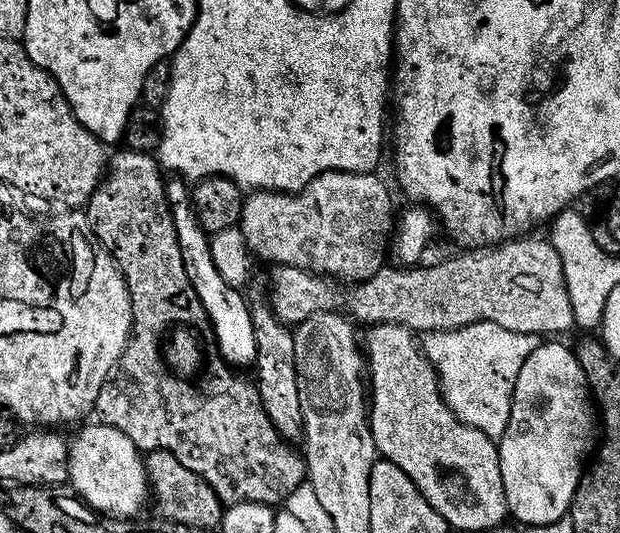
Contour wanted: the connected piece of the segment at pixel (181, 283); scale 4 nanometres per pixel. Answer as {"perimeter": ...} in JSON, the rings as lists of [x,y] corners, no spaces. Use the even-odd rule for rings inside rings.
{"perimeter":[[[121,149],[107,160],[106,174],[86,204],[91,234],[108,250],[123,273],[132,306],[132,333],[119,363],[98,393],[95,414],[100,414],[99,422],[126,433],[141,453],[174,453],[186,469],[198,473],[210,484],[221,504],[283,504],[305,482],[303,454],[281,439],[278,429],[274,429],[270,417],[266,417],[266,409],[262,409],[255,382],[243,379],[240,376],[243,374],[233,370],[221,357],[206,309],[186,277],[165,184],[165,172],[155,154]]]}

